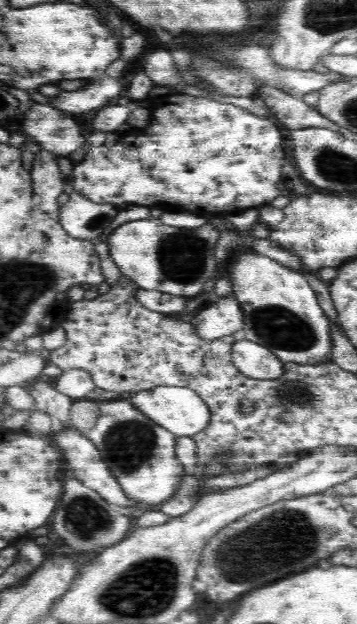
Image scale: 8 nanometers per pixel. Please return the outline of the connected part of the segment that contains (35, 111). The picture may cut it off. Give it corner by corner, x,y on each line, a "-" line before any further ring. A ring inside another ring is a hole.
33,101
30,109
24,111
25,119
22,126
22,132
28,135
29,139
38,143
42,150
53,152
58,157
69,157
73,151
83,149
87,144
81,127
71,116
67,117
65,112
55,109
49,104
41,104

